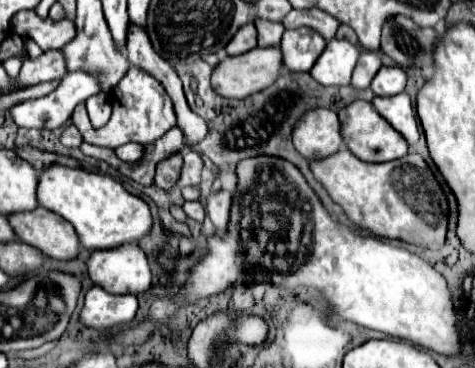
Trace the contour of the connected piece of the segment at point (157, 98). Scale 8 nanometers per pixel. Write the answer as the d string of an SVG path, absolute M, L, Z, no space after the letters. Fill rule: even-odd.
M131 66L123 80L117 86L117 92L113 96L113 114L111 120L103 128L93 128L85 104L79 104L73 114L73 124L83 134L83 140L95 146L107 146L117 148L127 142L139 142L139 144L151 144L157 138L161 138L171 126L175 126L175 112L173 102L163 90L163 86L151 78L151 74L145 74L145 70Z

